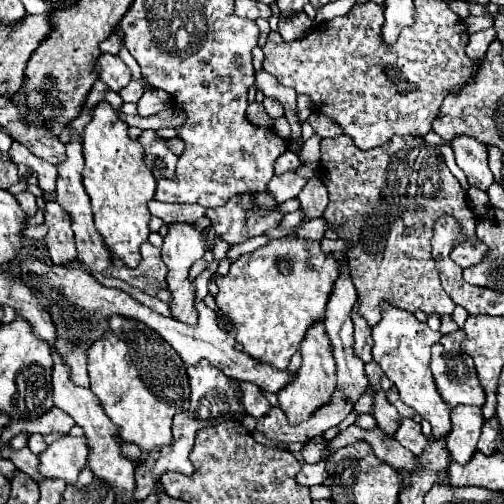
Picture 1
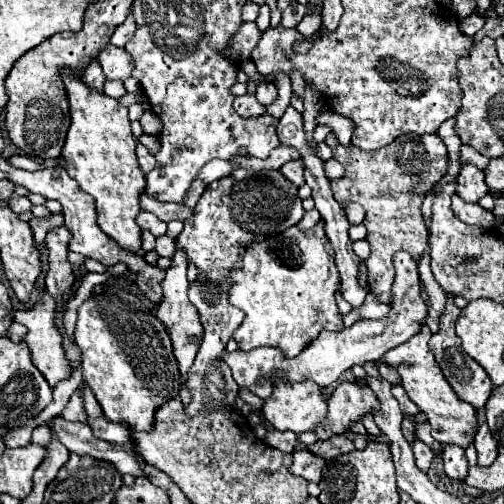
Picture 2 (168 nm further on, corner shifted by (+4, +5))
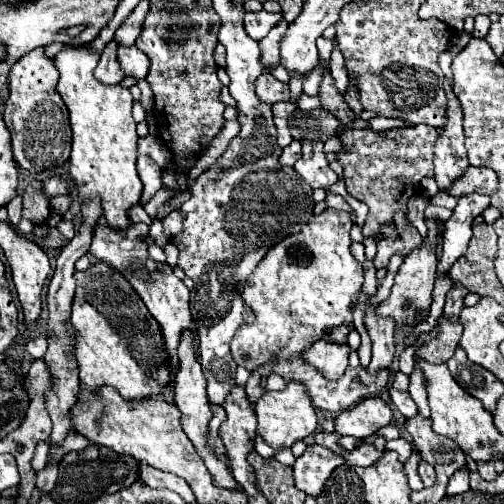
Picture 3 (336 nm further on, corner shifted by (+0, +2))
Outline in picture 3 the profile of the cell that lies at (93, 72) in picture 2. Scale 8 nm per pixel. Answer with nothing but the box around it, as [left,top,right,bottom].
[95,38,125,84]

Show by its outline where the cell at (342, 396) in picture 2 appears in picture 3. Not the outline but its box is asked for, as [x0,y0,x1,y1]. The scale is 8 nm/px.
[335,398,393,438]

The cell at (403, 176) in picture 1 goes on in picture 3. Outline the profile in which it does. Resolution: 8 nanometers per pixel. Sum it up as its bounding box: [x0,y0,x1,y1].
[337,126,439,268]

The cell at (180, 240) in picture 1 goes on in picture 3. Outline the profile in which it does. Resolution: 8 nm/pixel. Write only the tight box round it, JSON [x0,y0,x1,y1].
[175,332,241,490]

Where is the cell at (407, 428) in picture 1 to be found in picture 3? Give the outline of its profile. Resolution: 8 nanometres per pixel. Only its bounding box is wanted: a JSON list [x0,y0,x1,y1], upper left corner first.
[419,462,435,488]

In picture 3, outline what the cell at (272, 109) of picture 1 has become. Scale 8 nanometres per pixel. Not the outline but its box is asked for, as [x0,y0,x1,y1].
[257,74,291,104]

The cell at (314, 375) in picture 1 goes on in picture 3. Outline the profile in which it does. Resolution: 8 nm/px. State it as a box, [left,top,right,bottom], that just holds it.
[255,382,317,452]

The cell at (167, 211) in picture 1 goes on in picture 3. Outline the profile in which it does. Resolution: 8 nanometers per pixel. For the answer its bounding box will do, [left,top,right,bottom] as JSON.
[129,204,151,226]

